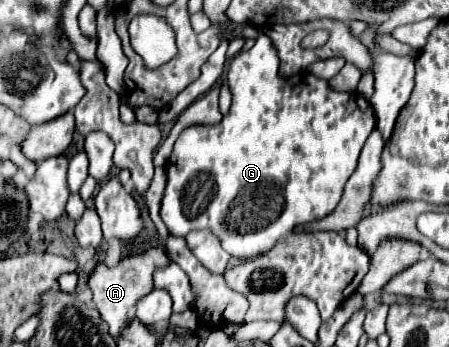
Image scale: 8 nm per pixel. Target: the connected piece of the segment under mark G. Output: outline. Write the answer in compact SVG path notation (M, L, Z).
M259 36L255 46L251 50L239 52L231 64L229 64L229 74L227 74L227 86L233 94L233 102L231 102L231 110L227 116L223 116L223 120L215 126L215 128L205 128L205 126L191 126L185 128L179 136L179 140L175 142L171 160L167 164L167 188L165 188L165 196L161 202L161 218L165 222L165 226L169 228L169 234L173 236L185 236L191 230L211 230L225 252L229 252L235 258L253 258L259 256L267 250L271 250L275 246L275 242L283 236L287 236L295 226L299 224L307 224L311 220L321 220L325 218L335 204L339 202L339 196L343 194L343 186L349 180L349 176L353 174L353 170L357 168L357 160L361 154L361 148L365 144L365 140L369 138L369 134L375 130L375 112L371 108L371 104L359 94L359 92L337 92L329 86L329 82L315 78L309 72L297 74L293 78L279 78L277 74L279 68L279 58L277 52L271 44L271 40L267 36Z

